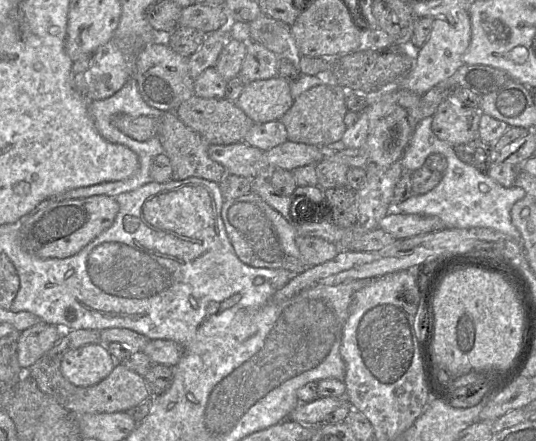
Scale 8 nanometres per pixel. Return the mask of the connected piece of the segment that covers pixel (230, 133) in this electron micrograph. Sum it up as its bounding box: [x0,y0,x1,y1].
[175,95,254,145]

